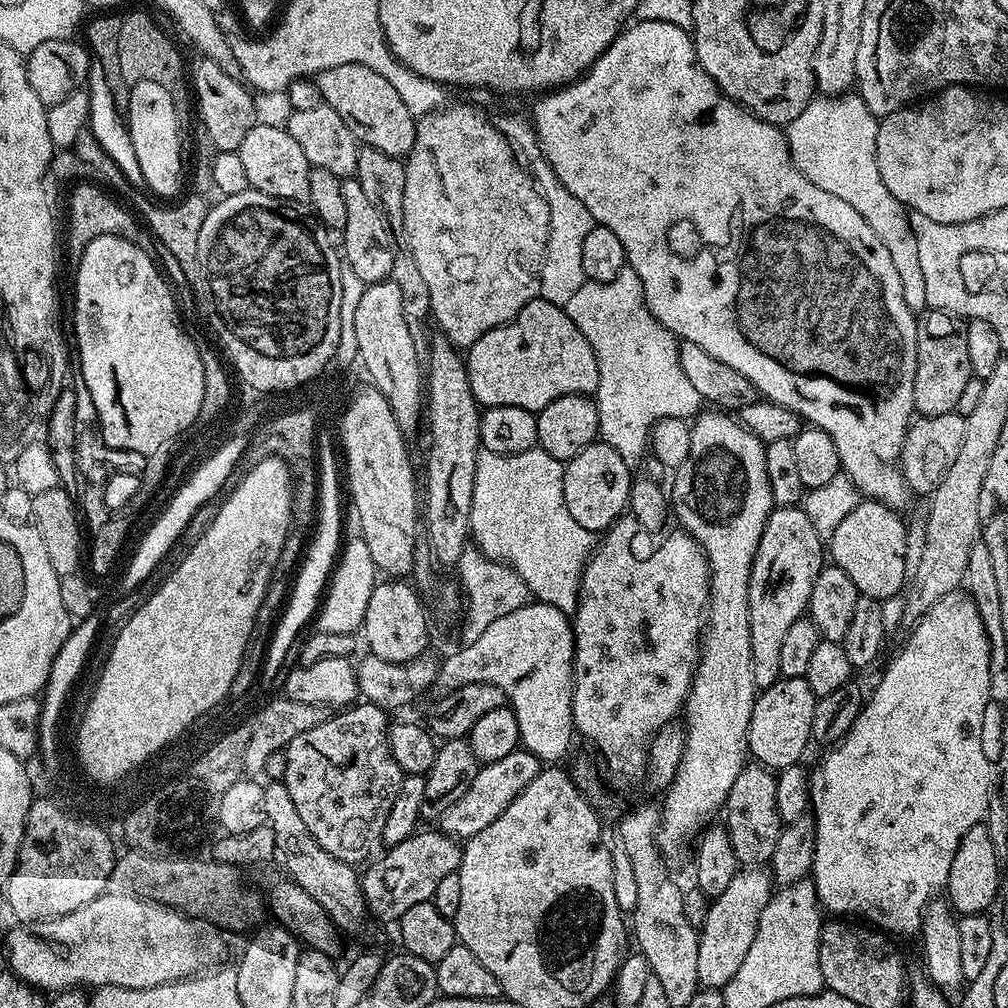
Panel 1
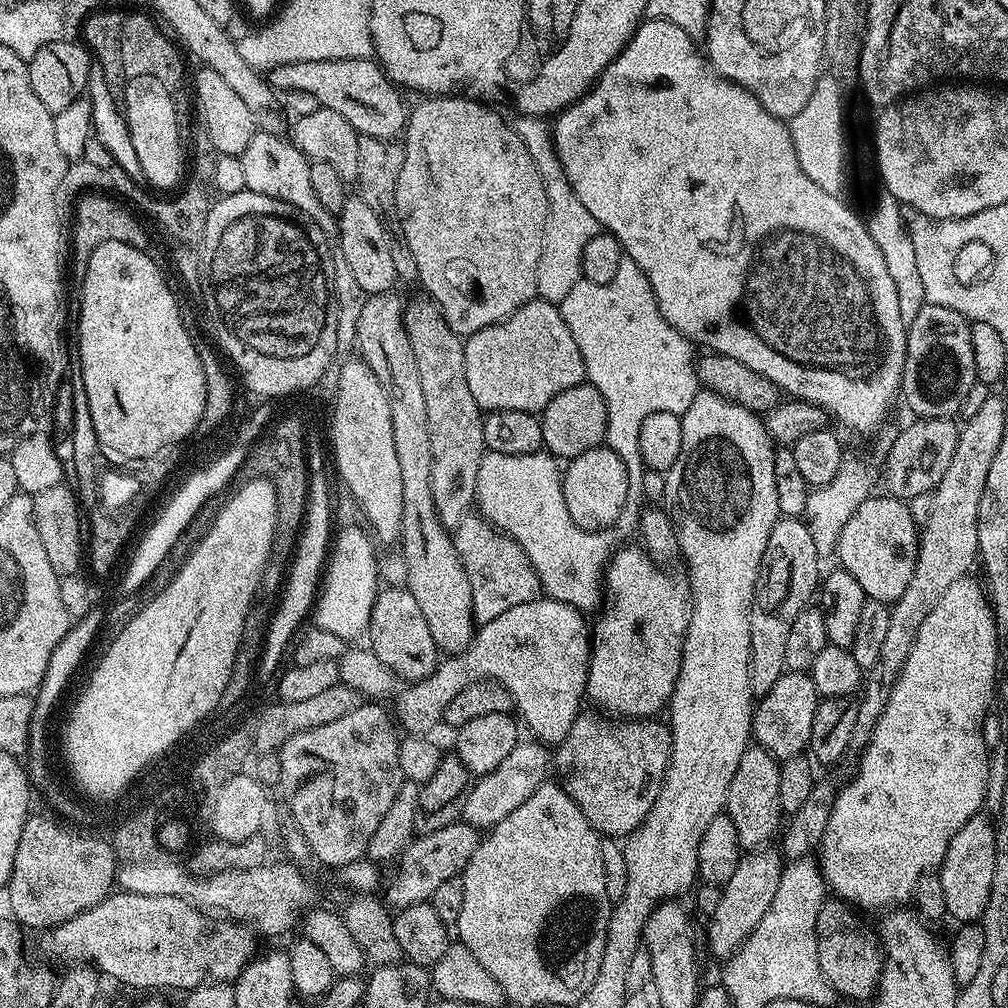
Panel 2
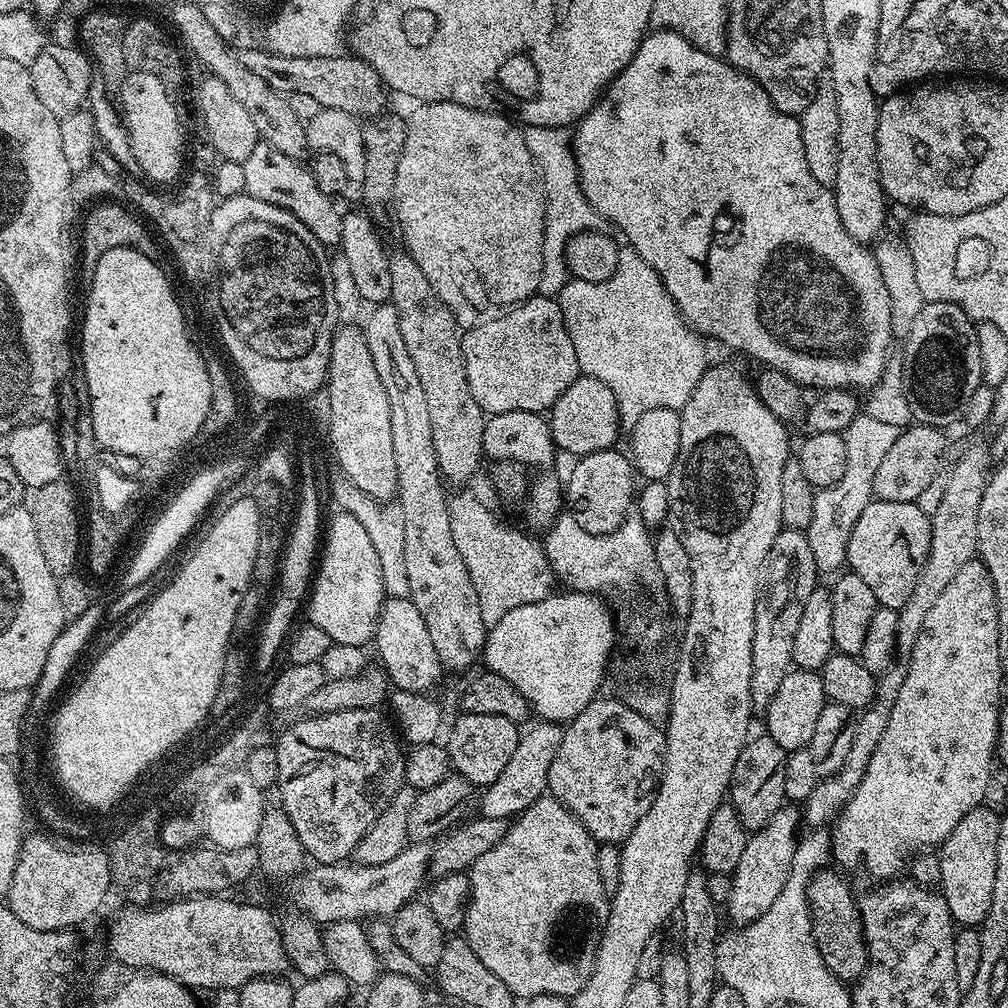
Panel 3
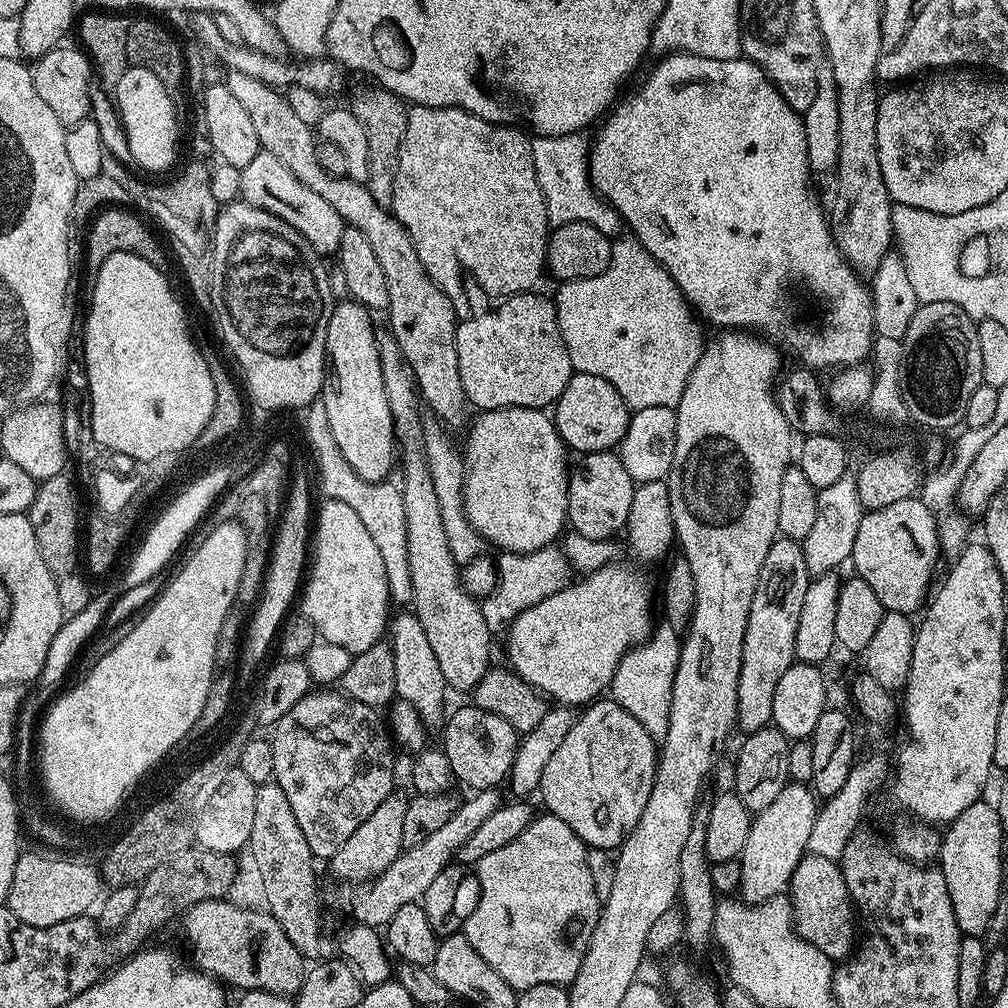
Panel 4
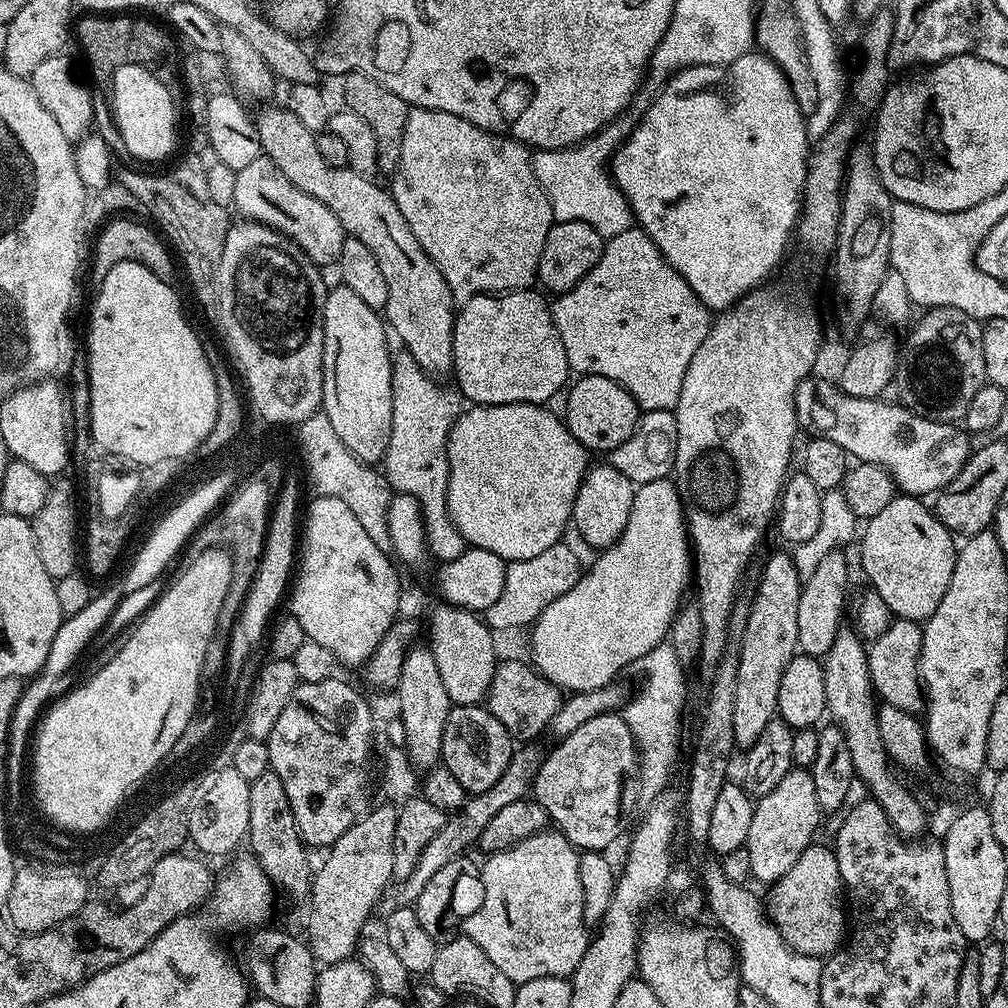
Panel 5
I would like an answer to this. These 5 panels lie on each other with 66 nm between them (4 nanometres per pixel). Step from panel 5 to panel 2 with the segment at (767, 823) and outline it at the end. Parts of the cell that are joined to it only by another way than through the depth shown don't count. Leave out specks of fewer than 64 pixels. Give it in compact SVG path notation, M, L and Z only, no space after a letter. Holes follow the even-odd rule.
M752 850L741 855L738 870L730 877L730 882L723 885L724 897L718 910L710 917L712 924L708 928L708 948L720 959L727 961L742 946L742 942L762 922L762 914L770 910L770 902L774 902L774 894L778 894L780 879L786 864L779 851Z

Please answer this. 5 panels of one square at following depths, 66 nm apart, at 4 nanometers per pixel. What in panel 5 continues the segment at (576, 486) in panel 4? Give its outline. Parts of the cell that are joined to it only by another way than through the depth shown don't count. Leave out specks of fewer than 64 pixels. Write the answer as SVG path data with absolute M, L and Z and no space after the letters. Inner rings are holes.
M611 462L593 463L584 480L580 483L578 494L574 498L571 527L595 550L609 548L616 544L618 538L626 530L626 522L630 522L630 506L634 506L634 494L637 485L632 483L622 470L618 470Z

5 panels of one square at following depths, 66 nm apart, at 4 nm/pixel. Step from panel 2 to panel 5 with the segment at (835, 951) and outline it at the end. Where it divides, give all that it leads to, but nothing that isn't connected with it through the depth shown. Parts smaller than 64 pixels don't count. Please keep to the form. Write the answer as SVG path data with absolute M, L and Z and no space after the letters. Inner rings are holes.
M814 842L802 850L802 858L767 889L768 919L782 934L784 945L798 954L827 958L846 939L846 893L838 870L838 858L831 847Z

